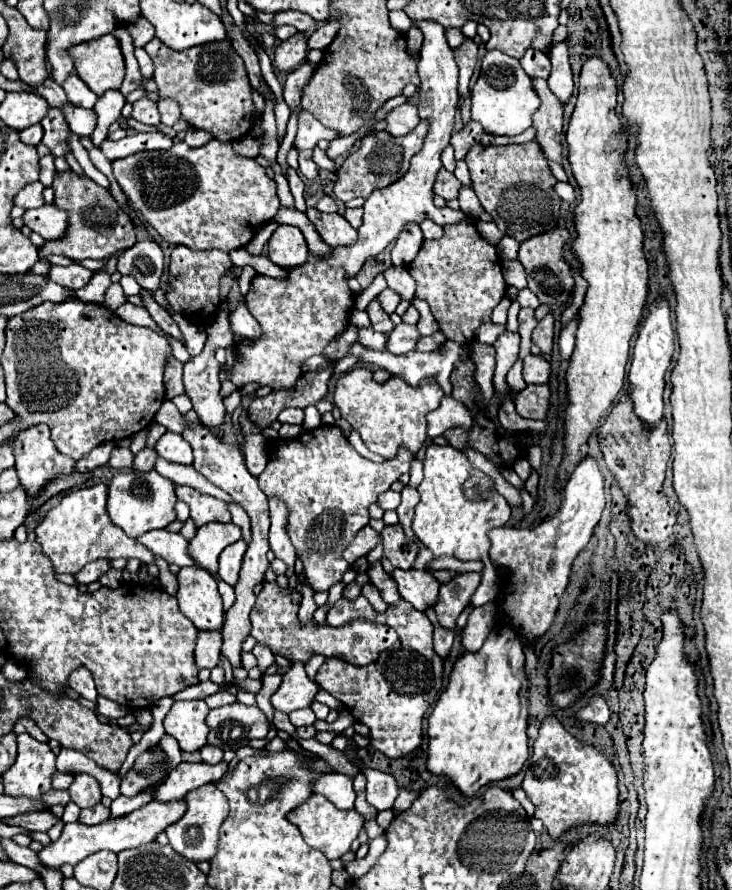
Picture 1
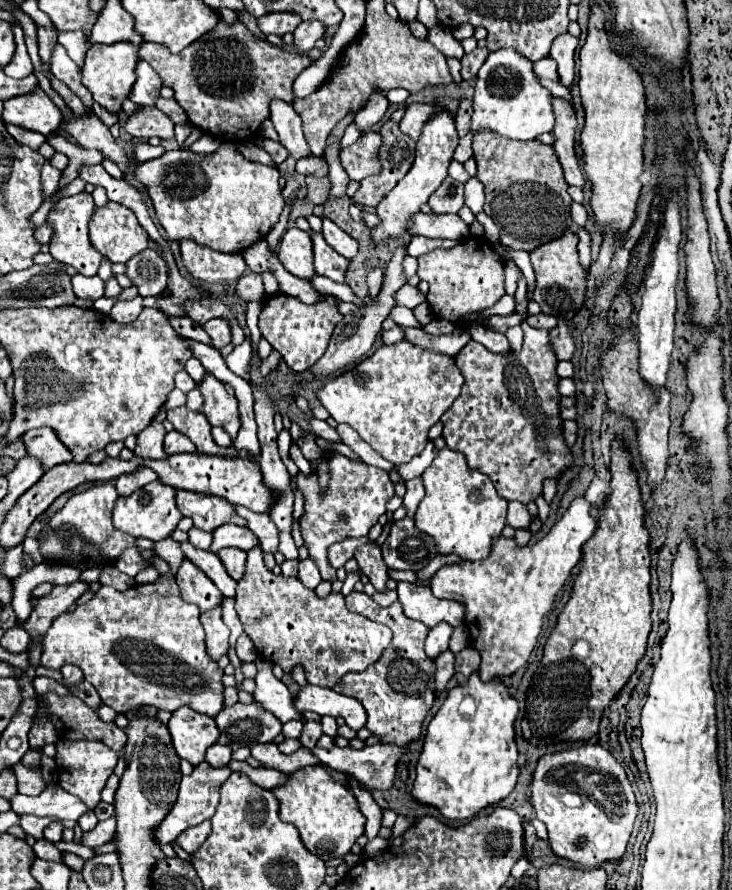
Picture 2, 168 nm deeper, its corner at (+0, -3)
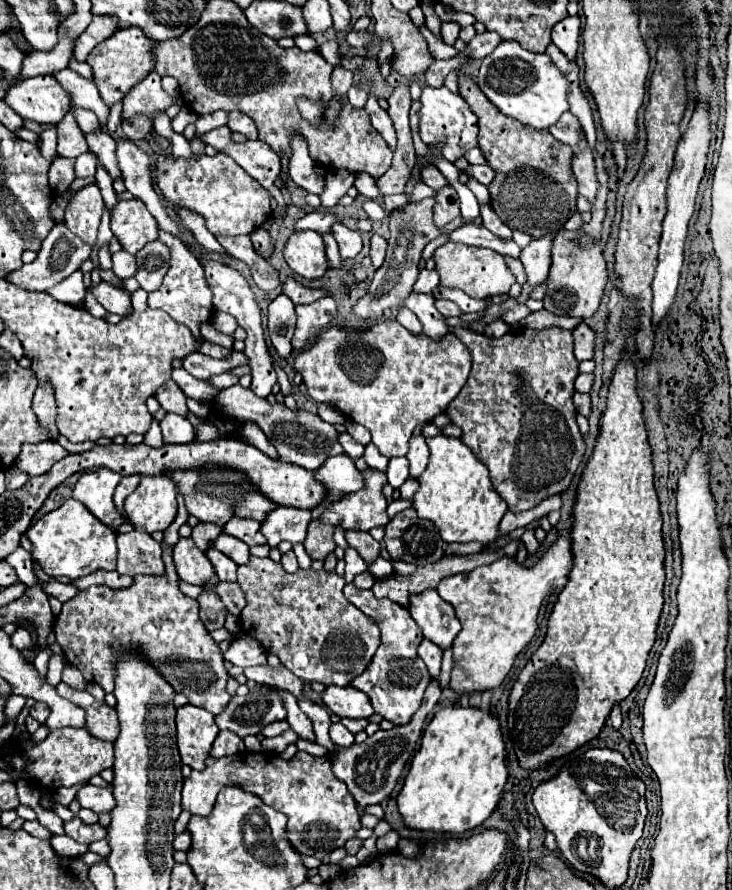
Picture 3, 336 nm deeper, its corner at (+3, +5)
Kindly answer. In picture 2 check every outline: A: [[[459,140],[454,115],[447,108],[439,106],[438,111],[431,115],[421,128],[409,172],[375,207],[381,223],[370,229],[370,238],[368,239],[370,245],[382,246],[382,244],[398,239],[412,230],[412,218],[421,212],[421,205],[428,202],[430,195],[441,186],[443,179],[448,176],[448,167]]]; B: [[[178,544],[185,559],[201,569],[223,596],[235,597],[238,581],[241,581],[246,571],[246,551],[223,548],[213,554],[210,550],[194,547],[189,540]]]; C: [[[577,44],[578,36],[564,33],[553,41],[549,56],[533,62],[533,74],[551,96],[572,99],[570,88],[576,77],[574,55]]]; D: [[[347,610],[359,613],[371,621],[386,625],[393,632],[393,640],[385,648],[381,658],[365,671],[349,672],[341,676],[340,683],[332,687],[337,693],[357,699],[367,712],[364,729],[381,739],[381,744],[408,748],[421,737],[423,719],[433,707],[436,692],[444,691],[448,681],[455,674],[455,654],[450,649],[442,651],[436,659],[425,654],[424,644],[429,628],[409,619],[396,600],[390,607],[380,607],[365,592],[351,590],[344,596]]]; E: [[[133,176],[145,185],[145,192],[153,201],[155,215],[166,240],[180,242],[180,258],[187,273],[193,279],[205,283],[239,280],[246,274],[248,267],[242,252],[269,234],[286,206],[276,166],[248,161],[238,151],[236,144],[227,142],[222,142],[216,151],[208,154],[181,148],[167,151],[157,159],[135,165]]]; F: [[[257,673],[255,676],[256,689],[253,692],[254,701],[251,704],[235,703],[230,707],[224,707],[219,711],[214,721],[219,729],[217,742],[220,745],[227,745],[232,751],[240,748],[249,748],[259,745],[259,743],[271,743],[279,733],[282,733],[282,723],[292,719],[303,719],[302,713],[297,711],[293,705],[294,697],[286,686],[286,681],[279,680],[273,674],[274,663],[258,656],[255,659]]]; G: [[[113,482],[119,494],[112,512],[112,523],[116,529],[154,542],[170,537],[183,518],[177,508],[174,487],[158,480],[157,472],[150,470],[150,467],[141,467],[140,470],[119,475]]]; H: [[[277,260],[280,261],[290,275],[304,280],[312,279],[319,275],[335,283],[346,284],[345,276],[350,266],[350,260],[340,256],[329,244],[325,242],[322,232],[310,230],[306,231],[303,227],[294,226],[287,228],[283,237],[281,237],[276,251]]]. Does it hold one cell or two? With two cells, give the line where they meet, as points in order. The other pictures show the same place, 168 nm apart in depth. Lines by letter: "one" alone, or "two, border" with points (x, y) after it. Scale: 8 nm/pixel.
A: one
B: two, border (217, 554), (227, 573), (237, 582)
C: two, border (549, 56), (556, 64), (558, 81), (569, 88)
D: two, border (434, 659), (433, 681), (436, 691)
E: two, border (180, 242), (183, 239), (191, 239), (201, 246), (206, 246), (220, 252), (241, 253)
F: two, border (255, 703), (272, 712), (282, 722)
G: two, border (157, 480), (155, 479), (144, 484), (130, 494), (119, 496)
H: two, border (310, 232), (313, 269), (316, 274)

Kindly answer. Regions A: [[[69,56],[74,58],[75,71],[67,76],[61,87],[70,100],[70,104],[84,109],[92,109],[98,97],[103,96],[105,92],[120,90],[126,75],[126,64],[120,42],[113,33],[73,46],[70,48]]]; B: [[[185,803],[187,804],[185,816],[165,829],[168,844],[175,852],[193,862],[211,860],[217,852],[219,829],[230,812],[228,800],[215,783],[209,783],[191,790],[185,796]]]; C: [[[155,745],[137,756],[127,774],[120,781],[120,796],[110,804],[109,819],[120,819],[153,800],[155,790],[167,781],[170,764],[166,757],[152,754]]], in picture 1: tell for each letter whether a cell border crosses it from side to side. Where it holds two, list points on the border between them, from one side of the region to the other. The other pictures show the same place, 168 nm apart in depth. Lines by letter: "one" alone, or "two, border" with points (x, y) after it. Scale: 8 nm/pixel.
A: two, border (75, 71), (86, 84), (98, 96)
B: one
C: two, border (154, 790), (149, 787), (133, 796), (120, 795)

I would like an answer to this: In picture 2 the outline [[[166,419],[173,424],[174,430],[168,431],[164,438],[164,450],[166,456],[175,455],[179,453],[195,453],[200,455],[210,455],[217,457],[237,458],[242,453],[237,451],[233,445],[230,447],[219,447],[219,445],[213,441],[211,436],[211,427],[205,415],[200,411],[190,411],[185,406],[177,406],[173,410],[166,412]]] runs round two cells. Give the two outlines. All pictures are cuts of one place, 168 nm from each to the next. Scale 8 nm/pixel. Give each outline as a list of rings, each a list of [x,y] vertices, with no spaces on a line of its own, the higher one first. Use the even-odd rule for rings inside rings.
[[[177,406],[166,412],[166,419],[173,424],[174,431],[182,433],[191,439],[200,455],[237,458],[242,453],[233,445],[219,447],[211,436],[211,427],[205,415],[200,411],[190,411],[185,406]]]
[[[168,431],[164,438],[164,450],[166,456],[179,453],[195,453],[196,448],[189,437],[177,431]]]

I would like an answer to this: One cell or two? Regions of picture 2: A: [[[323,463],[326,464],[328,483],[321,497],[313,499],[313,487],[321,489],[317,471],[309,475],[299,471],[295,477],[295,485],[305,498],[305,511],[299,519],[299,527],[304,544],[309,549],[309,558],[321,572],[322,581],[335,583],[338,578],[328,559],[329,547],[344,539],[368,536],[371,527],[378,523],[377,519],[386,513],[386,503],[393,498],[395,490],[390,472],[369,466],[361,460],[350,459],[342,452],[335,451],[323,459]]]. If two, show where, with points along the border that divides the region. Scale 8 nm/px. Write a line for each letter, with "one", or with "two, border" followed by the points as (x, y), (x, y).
A: one

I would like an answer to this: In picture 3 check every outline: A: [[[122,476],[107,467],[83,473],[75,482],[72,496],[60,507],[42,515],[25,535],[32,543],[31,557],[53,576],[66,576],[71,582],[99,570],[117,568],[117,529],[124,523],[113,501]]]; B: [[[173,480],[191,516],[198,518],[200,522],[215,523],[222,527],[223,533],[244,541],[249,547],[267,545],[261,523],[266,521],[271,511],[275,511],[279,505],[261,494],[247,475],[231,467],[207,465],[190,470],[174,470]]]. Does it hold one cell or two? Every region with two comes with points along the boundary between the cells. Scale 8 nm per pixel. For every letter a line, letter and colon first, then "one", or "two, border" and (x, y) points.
A: two, border (71, 496), (80, 501), (102, 522), (116, 531)
B: two, border (260, 524), (254, 518), (234, 516), (222, 527)

